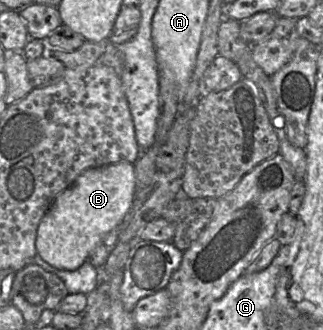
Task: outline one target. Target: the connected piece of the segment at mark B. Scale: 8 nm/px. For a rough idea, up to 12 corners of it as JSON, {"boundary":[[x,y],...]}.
{"boundary":[[132,163],[83,171],[40,221],[37,254],[78,269],[123,221]]}

